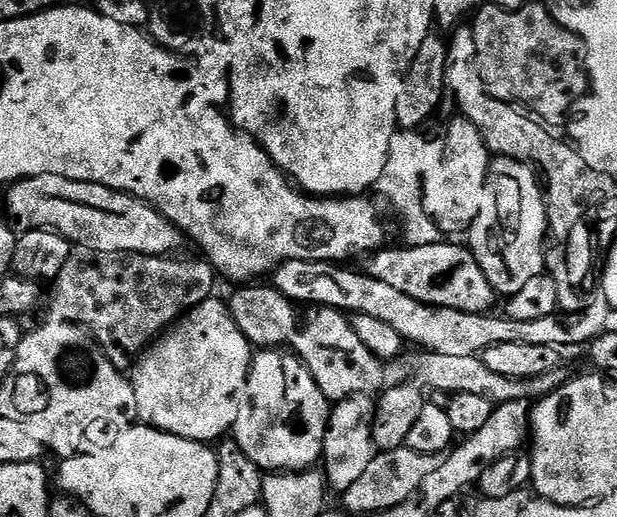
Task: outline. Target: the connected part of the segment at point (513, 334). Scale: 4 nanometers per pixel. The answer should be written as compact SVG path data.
M290 260L283 262L272 274L272 285L285 298L295 304L307 302L310 308L341 310L343 314L363 314L381 320L396 328L407 343L415 342L415 347L440 356L482 355L492 344L540 344L540 348L556 348L566 352L569 346L590 344L598 338L598 318L557 318L543 316L541 320L512 320L497 313L473 314L452 308L426 306L404 296L397 288L383 284L365 272L357 274L346 264L317 262L316 260Z

